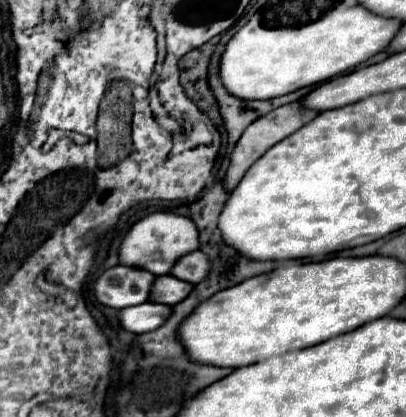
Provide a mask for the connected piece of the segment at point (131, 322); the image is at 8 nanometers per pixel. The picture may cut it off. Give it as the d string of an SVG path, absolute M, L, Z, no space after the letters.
M141 303L135 307L125 307L119 311L119 321L123 325L123 329L131 331L131 333L149 333L153 329L157 329L159 325L165 323L165 317L169 317L171 307L169 305L161 305L161 303Z

